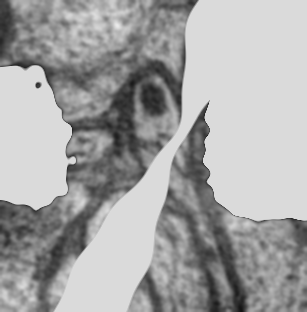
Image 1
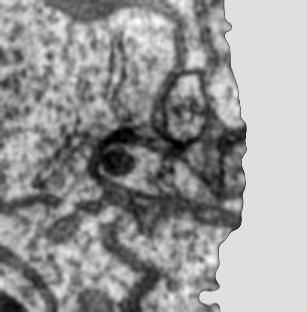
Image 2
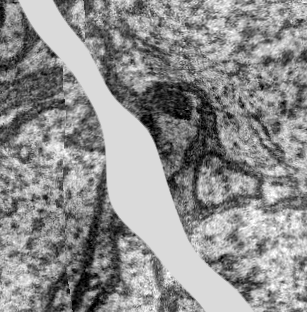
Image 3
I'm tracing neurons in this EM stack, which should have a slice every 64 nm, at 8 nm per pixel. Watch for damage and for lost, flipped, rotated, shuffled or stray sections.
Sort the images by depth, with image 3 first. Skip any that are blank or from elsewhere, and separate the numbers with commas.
3, 2, 1

